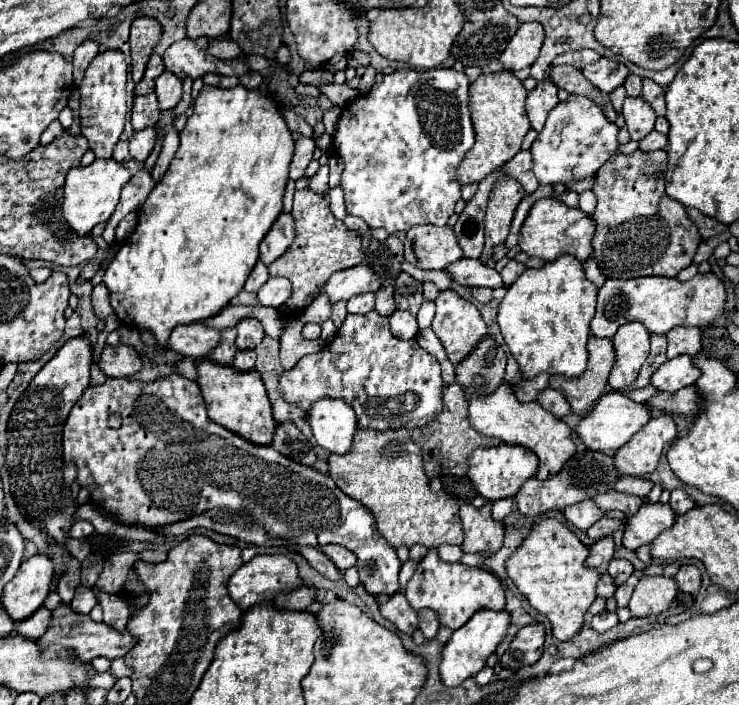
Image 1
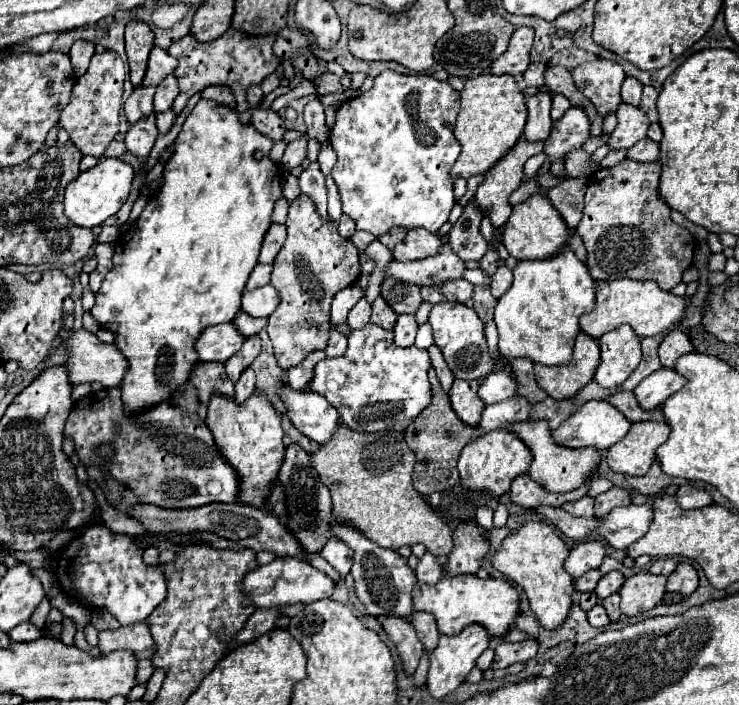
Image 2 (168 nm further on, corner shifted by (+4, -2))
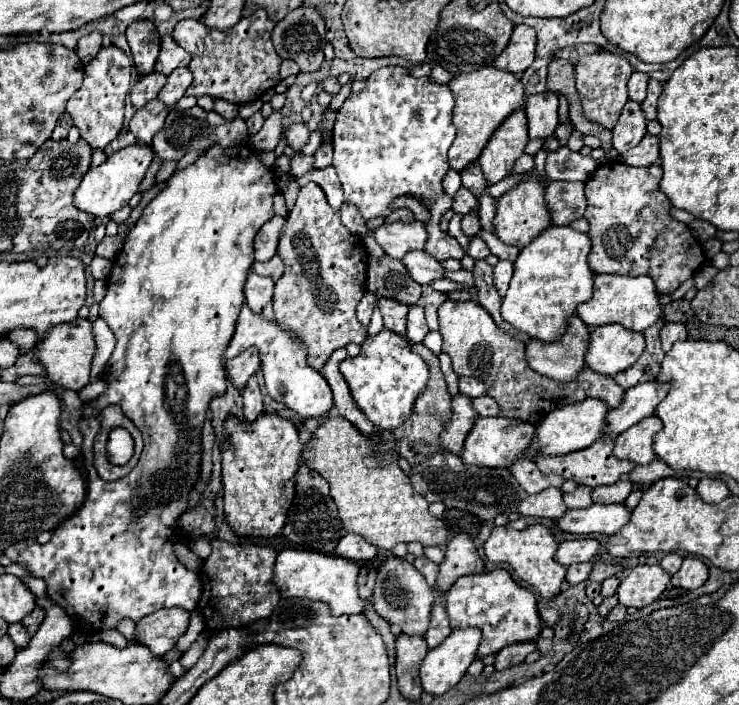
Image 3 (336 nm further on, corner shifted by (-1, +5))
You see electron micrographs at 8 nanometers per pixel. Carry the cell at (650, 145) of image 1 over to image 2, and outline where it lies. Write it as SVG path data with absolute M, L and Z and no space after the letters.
M642 139L634 147L628 149L626 159L640 161L640 163L650 163L650 161L658 161L658 153L660 153L658 143L654 143L652 139Z

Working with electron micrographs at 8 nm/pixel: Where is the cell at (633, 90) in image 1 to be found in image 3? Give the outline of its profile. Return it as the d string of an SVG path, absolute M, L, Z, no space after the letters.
M633 72L629 78L629 98L635 102L643 102L647 94L647 82L649 76L645 76L643 72Z

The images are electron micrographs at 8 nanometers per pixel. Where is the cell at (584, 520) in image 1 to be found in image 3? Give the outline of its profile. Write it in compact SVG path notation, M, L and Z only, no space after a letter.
M579 486L571 494L563 494L563 502L567 508L589 508L591 502L591 488L589 486Z

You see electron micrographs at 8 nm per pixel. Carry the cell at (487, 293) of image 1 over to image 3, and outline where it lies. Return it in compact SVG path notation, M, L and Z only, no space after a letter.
M409 252L409 256L403 258L403 264L407 266L413 280L417 280L417 284L431 284L445 278L445 268L441 262L425 256L425 252Z

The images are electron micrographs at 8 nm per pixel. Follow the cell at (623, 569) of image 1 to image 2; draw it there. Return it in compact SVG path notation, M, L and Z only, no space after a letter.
M610 571L608 575L604 575L604 577L598 581L598 585L596 585L596 595L598 595L600 599L606 599L608 595L618 593L620 587L622 587L622 583L624 583L624 575L622 575L620 571Z

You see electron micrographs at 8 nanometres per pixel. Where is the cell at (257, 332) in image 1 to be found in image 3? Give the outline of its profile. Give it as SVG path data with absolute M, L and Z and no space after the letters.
M247 348L237 358L225 362L225 370L237 388L243 388L247 380L261 368L261 356L257 348Z

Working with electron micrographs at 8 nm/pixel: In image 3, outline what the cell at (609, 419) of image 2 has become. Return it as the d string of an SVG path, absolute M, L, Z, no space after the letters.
M585 398L583 402L577 402L573 406L561 406L551 410L537 426L535 438L529 446L529 454L569 454L575 450L589 448L597 438L603 436L603 430L607 426L607 414L609 406L603 400L597 398Z

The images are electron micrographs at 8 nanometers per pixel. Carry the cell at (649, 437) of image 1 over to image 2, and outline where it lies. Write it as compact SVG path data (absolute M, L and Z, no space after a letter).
M640 421L632 423L628 435L612 445L606 453L606 461L612 471L624 475L646 475L656 449L668 439L670 427L664 421Z

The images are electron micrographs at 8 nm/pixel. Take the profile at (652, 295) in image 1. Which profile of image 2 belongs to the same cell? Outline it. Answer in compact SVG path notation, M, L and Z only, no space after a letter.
M596 281L596 307L580 317L580 329L590 337L600 339L604 333L628 323L640 337L658 335L672 329L682 319L686 301L686 297L676 297L662 291L654 281Z

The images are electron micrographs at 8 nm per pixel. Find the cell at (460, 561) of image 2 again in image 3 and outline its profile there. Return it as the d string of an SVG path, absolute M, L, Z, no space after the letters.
M461 532L457 534L445 550L445 560L439 566L439 578L437 578L437 586L441 592L447 592L449 586L453 586L453 582L459 576L465 574L481 574L485 572L485 564L471 540L469 534Z

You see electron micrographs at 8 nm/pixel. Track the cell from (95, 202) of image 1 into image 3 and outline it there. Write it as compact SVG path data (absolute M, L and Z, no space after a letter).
M133 144L133 146L127 146L119 152L115 152L101 166L91 168L83 176L79 188L73 194L73 204L79 210L89 212L89 214L99 216L99 218L111 216L113 212L123 208L131 200L131 196L139 190L139 184L147 172L151 160L153 160L153 150L149 146L141 146L141 144Z

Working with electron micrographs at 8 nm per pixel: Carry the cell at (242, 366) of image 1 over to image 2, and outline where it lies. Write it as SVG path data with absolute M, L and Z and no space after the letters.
M248 367L236 383L236 403L244 403L244 399L248 399L254 393L254 381L254 371Z

